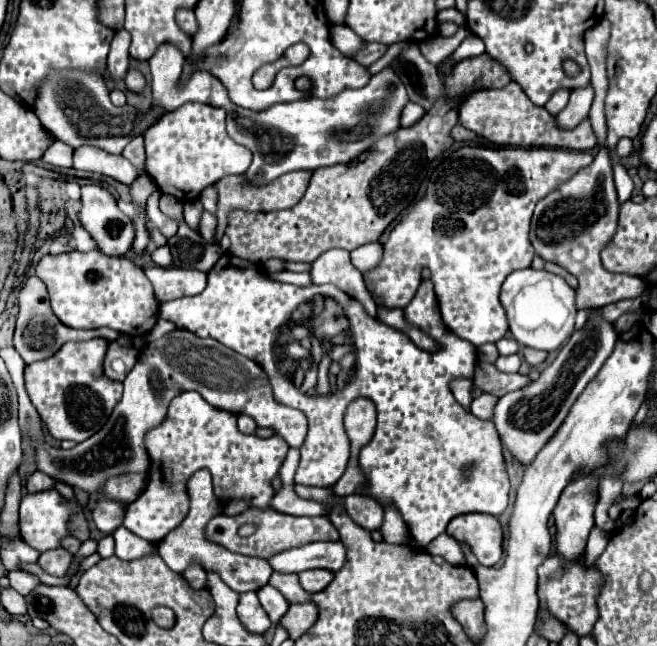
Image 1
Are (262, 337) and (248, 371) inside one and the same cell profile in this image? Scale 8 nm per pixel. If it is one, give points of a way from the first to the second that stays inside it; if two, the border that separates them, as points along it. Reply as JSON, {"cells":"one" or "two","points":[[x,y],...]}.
{"cells":"two","points":[[203,338],[213,338],[220,342],[220,344],[235,350],[238,354],[257,362],[269,376],[276,400],[286,406],[291,406]]}

